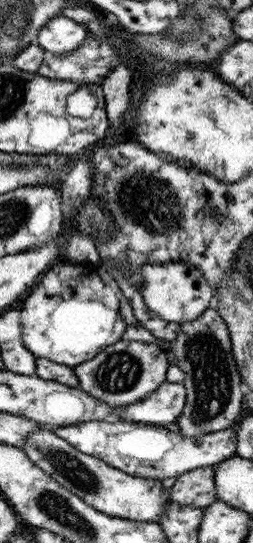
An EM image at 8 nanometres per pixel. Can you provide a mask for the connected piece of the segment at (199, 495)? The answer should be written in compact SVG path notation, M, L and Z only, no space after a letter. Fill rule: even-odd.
M214 466L193 468L177 476L168 489L169 499L181 506L204 509L217 500L214 484Z

